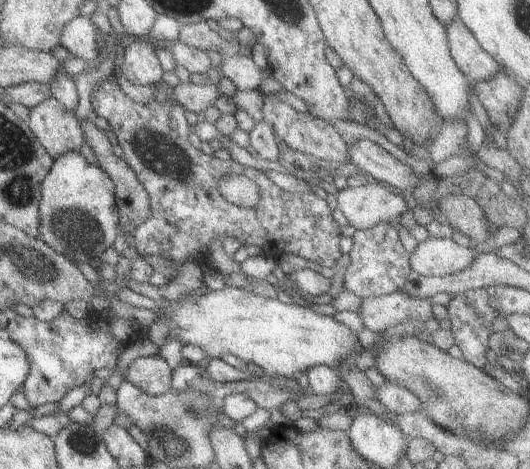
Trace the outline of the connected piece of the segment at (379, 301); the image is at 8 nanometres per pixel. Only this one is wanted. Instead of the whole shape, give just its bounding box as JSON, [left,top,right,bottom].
[356,289,432,333]

